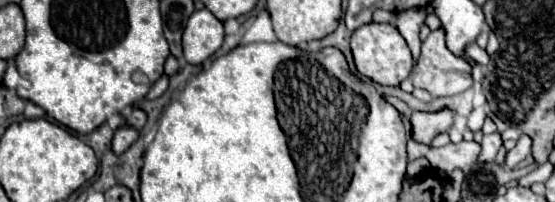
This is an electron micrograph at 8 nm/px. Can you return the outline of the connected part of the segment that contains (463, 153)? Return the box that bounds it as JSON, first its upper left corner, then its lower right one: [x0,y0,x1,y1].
[408,140,482,173]

